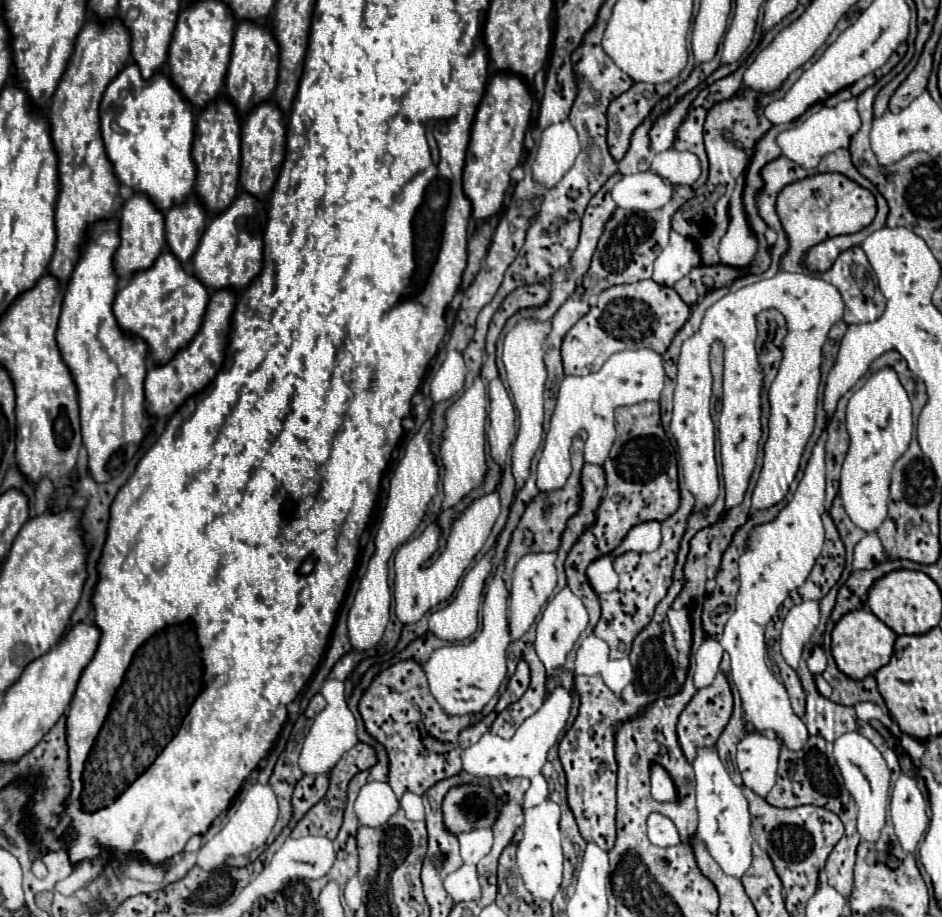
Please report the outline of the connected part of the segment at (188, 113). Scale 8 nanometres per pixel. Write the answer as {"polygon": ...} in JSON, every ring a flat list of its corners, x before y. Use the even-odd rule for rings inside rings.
{"polygon":[[137,63,125,65,119,75,107,85,101,101,101,133,107,145,107,155,115,167,117,179,123,185,133,187,135,191,147,193,157,209,165,211,175,201,183,201,187,193,193,193,197,167,191,155,193,133,195,133,195,115,191,103,179,93,171,83,171,77,163,71,153,73,151,79,143,79]]}

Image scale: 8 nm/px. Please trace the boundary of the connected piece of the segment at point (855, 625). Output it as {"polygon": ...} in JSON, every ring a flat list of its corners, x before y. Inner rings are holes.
{"polygon":[[859,607,855,611,845,613,833,627,831,633,831,653,839,671,847,673,847,677,867,677,867,673,875,673,875,669,887,665,893,653,895,633,879,621,867,607]]}

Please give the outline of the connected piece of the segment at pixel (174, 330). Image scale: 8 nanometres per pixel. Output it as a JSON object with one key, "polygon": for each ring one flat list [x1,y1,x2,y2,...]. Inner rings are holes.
{"polygon":[[167,249,149,269,133,273,131,279,119,289,113,303,113,313,125,331,143,337,149,343,153,359,161,365,167,363,167,357,171,357,179,345,187,345,187,341,195,337,199,331,199,321,203,321,207,301,209,289]]}

